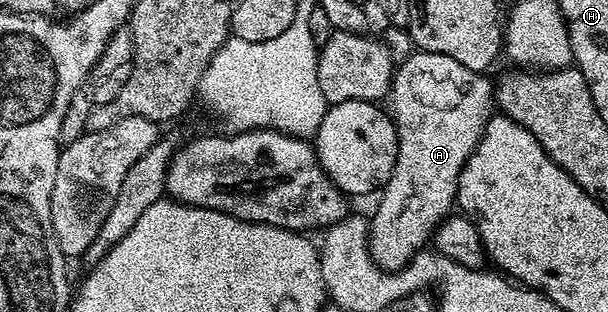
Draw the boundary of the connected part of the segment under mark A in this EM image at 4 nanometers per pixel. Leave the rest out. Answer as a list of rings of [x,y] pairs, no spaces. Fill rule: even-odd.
[[[414,51],[414,56],[409,56],[405,61],[396,65],[393,73],[393,87],[387,97],[388,103],[393,103],[391,107],[391,116],[395,129],[395,151],[397,157],[393,163],[391,170],[391,178],[380,189],[381,201],[377,204],[377,209],[374,210],[373,216],[369,220],[369,255],[373,257],[374,265],[378,269],[386,268],[389,272],[400,273],[405,265],[422,251],[430,243],[433,230],[454,211],[457,203],[457,187],[459,186],[459,178],[463,166],[471,158],[471,154],[476,150],[477,144],[481,140],[481,136],[485,133],[485,127],[490,116],[495,112],[495,84],[488,75],[476,72],[475,70],[467,70],[467,66],[463,66],[459,62],[455,62],[455,58],[447,58],[447,54],[435,54],[434,52]]]

